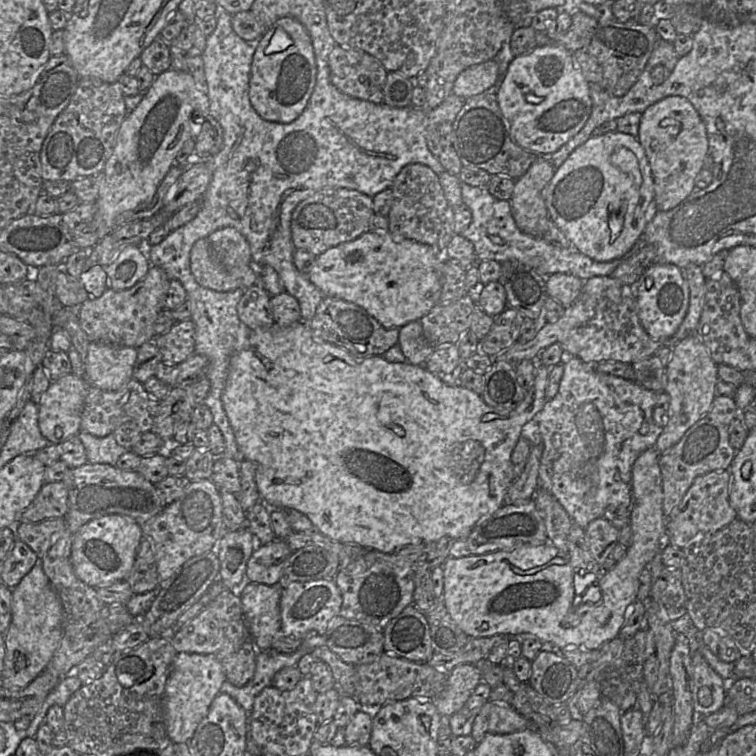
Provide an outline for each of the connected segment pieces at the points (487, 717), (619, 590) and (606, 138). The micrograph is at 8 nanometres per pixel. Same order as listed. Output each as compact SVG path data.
M487 701L474 719L471 736L478 744L486 733L509 734L529 726L529 720L511 705Z
M655 446L651 447L641 453L632 466L631 546L627 548L624 558L597 582L594 582L581 597L575 594L574 572L569 563L568 553L560 551L548 541L537 546L523 544L512 551L450 557L442 565L442 599L454 622L469 637L481 638L495 634L520 635L521 640L537 638L542 643L552 644L558 650L577 648L595 650L617 637L625 623L627 613L637 600L638 577L656 553L662 551L666 539L666 517L662 507L663 491L659 456L660 453Z
M617 130L590 137L555 170L544 200L549 219L576 251L597 262L623 258L641 239L656 210L652 172L643 146L636 137Z

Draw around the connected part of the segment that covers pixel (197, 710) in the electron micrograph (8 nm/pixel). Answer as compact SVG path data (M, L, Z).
M187 652L175 655L162 697L166 735L174 744L188 743L225 680L223 667L214 655Z

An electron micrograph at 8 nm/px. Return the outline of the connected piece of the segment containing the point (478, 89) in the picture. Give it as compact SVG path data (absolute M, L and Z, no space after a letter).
M494 59L468 67L455 79L452 93L467 99L487 91L497 81L498 68Z

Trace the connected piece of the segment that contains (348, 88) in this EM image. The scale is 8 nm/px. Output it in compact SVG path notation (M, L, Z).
M335 45L328 57L331 83L342 93L373 103L383 102L387 71L370 54Z

